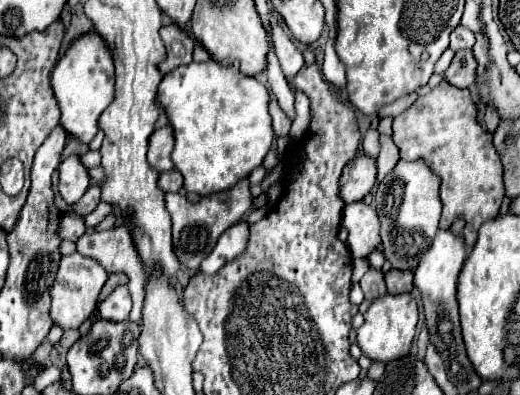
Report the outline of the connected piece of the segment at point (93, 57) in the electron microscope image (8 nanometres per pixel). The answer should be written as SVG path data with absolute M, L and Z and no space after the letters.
M95 31L77 37L65 55L57 61L51 73L51 87L61 109L61 127L67 133L73 133L83 143L89 143L99 131L99 115L107 109L109 101L113 101L113 85L115 85L115 67L113 57L107 43Z

